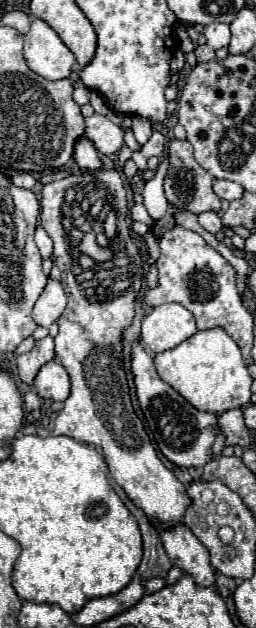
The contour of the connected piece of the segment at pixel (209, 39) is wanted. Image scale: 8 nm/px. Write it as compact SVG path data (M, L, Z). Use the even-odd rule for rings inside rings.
M224 23L206 25L204 35L206 35L206 45L212 47L212 49L228 47L228 43L230 43L230 27L224 25Z

